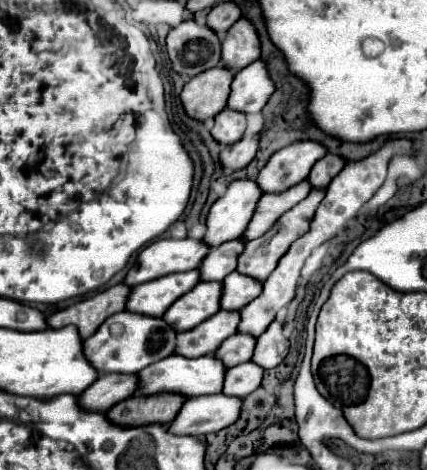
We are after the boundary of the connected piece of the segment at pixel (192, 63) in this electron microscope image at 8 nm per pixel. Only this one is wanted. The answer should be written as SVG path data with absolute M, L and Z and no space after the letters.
M194 19L170 29L166 49L174 71L186 79L220 63L220 39L216 31L210 31L210 27Z

